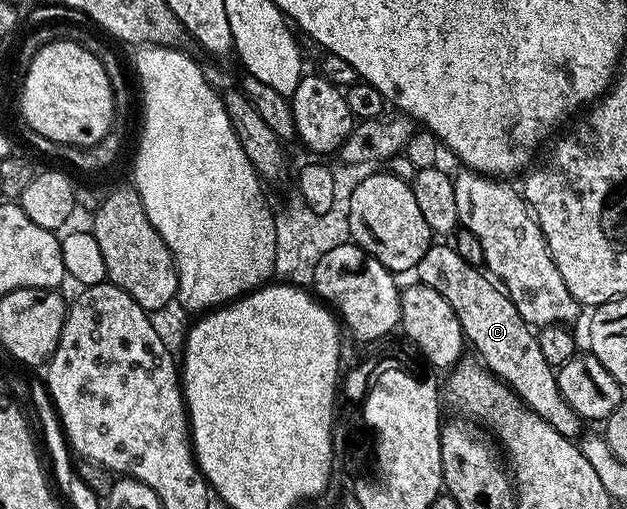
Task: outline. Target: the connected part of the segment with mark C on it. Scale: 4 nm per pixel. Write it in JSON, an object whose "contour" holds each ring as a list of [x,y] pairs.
{"contour":[[[434,244],[429,247],[423,260],[419,260],[415,278],[427,288],[435,288],[435,292],[439,292],[439,296],[443,296],[443,300],[447,300],[447,304],[451,304],[461,325],[461,331],[465,334],[466,343],[472,349],[473,346],[477,349],[476,357],[480,359],[485,369],[490,370],[496,378],[500,378],[506,386],[510,386],[521,397],[525,406],[531,408],[531,412],[535,412],[543,420],[547,420],[547,424],[551,424],[551,428],[555,428],[555,432],[559,432],[565,438],[576,439],[578,437],[577,433],[583,426],[582,419],[578,418],[575,408],[571,408],[571,404],[567,404],[567,400],[563,400],[563,392],[559,392],[555,368],[551,364],[547,364],[547,359],[543,357],[536,333],[531,329],[529,323],[523,320],[523,316],[519,316],[515,304],[511,304],[509,295],[488,273],[467,264],[467,260],[463,260],[463,256],[459,256],[459,252],[455,252],[452,245]]]}

